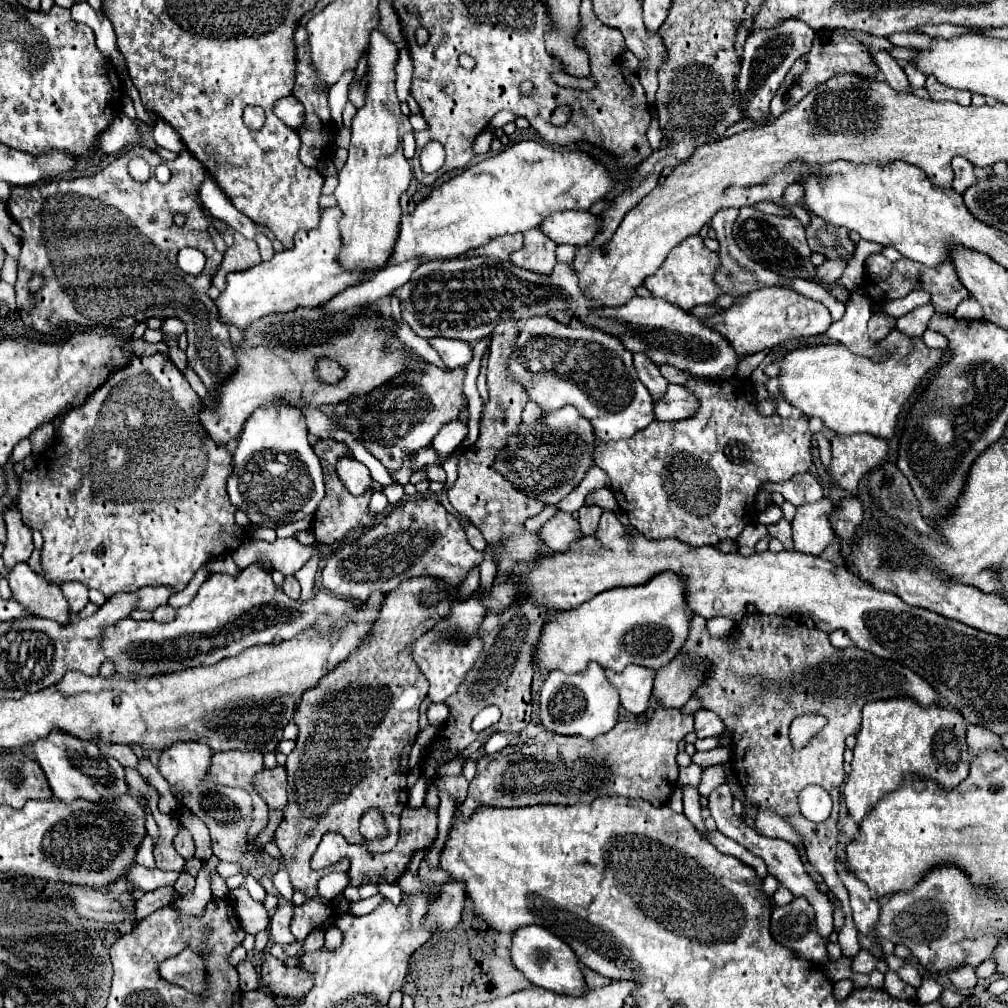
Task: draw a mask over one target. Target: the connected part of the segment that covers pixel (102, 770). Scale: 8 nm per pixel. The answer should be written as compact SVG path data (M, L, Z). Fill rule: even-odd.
M52 729L48 737L34 741L30 747L34 749L36 761L40 763L54 797L64 803L70 803L78 797L98 801L102 797L118 797L128 791L128 785L124 781L124 767L116 759L104 757L92 741L80 741L78 737L70 737L70 733Z

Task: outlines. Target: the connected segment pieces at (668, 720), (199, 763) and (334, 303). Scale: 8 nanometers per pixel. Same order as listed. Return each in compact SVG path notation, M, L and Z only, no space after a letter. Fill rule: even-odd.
M658 699L650 701L650 709L650 717L624 717L614 729L592 741L542 731L524 743L508 745L494 755L482 755L476 761L476 775L462 803L464 817L470 817L478 805L578 805L610 795L644 799L654 807L666 805L678 787L676 745L694 731L694 715L682 709L668 709Z
M176 741L176 745L170 745L168 749L160 751L160 763L158 771L166 777L166 781L172 787L172 793L178 797L184 793L184 805L192 809L196 817L200 817L206 827L210 829L212 837L212 851L220 861L238 861L242 863L252 877L260 877L264 873L262 865L254 855L246 855L254 847L254 839L248 839L248 821L252 811L252 799L248 791L234 789L234 787L220 787L206 779L206 773L210 769L210 757L212 749L204 743L196 741Z
M412 261L402 263L402 265L384 267L372 279L368 279L368 281L356 285L356 287L344 289L334 299L324 303L324 313L346 311L348 307L364 305L364 303L370 303L370 301L378 301L386 295L392 295L392 291L396 291L398 287L402 287L410 279L410 273L414 271L414 267L416 265Z

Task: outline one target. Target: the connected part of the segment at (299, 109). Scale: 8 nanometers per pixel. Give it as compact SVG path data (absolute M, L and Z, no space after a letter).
M294 95L278 99L274 103L274 113L280 121L284 121L292 129L298 129L304 123L304 107Z

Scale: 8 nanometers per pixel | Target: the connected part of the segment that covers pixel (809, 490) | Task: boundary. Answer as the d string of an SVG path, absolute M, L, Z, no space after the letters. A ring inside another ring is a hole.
M798 473L798 475L794 475L792 479L788 479L784 483L765 483L762 488L771 493L782 493L784 499L790 501L796 507L800 507L804 503L820 501L824 497L820 483L810 473Z

